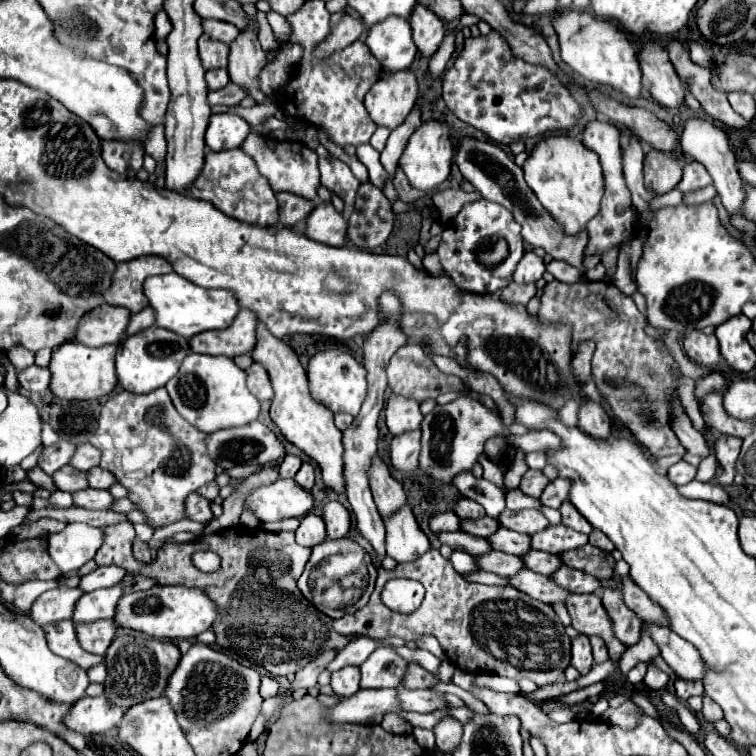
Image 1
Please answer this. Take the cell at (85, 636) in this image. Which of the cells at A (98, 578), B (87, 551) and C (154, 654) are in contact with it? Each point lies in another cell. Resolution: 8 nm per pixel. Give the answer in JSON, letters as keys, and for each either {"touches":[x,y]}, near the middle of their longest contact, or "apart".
{"A":"apart","B":"apart","C":{"touches":[109,645]}}

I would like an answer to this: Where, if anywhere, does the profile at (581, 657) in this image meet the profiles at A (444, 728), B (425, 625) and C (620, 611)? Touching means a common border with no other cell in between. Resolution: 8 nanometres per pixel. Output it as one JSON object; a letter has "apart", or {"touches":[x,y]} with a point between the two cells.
{"A":"apart","B":{"touches":[570,651]},"C":"apart"}

